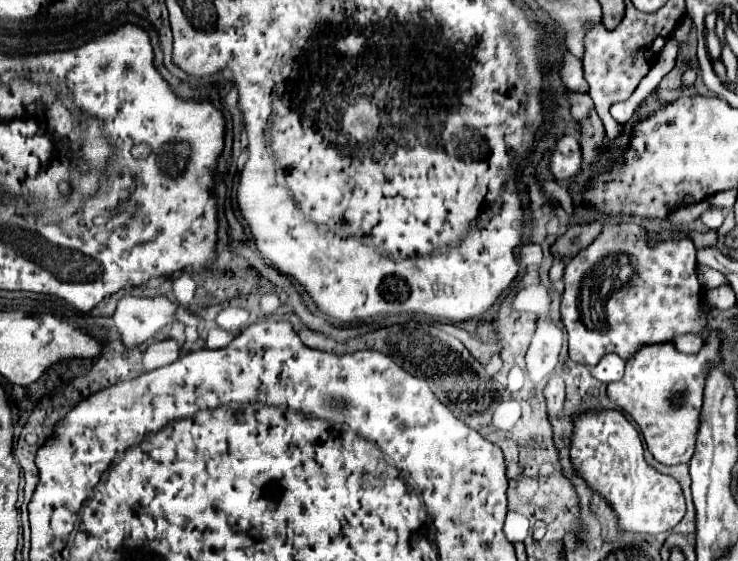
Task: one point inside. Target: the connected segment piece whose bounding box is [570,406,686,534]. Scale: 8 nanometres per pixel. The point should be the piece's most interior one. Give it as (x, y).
(605, 449)

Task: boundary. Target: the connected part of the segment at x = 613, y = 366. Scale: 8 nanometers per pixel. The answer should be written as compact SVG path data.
M606 354L594 368L592 368L592 376L596 380L602 380L606 384L620 380L622 372L624 372L624 360L618 354Z

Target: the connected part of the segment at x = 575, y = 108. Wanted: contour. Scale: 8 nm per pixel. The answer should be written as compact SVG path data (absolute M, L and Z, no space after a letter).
M570 92L570 114L574 120L582 120L588 116L588 112L592 110L592 100L586 94L580 92Z

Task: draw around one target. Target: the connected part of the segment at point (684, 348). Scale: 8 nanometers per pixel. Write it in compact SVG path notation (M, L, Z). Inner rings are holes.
M682 334L682 336L672 338L670 342L672 342L680 352L688 352L688 354L698 352L698 350L702 348L702 344L704 344L704 340L702 340L700 334Z

